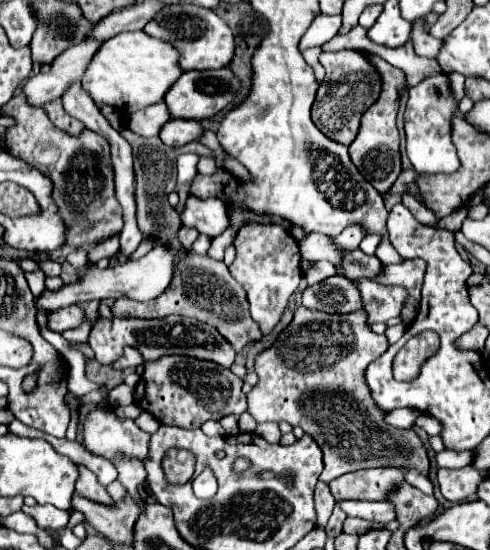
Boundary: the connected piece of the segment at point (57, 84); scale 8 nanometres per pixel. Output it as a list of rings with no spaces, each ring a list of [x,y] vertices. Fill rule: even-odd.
[[[88,40],[66,48],[60,56],[56,56],[48,74],[36,74],[26,82],[26,98],[36,106],[44,106],[46,102],[60,98],[60,94],[64,94],[64,90],[68,88],[68,82],[82,80],[96,48],[100,48],[100,42]]]

